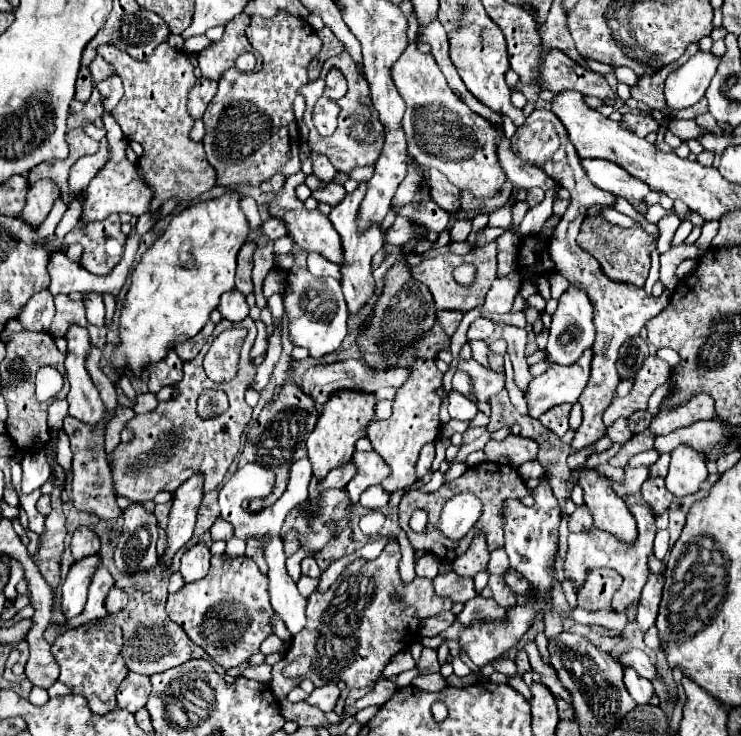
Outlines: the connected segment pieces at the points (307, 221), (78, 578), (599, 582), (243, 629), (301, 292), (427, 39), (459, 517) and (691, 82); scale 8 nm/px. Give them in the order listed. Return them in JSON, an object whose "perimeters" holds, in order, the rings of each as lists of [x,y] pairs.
{"perimeters":[[[[302,171],[296,173],[296,175],[286,177],[284,189],[282,189],[282,191],[274,197],[274,201],[270,203],[270,213],[272,213],[274,217],[284,219],[284,223],[286,223],[286,227],[288,227],[288,233],[294,237],[294,241],[296,241],[302,249],[306,249],[308,253],[310,253],[310,251],[320,253],[320,255],[326,257],[328,261],[342,265],[342,263],[344,263],[342,239],[340,239],[340,235],[336,233],[332,221],[330,221],[326,215],[322,215],[320,211],[308,211],[308,209],[304,207],[304,203],[300,203],[300,201],[296,199],[294,189],[296,189],[300,183],[304,183],[304,179],[306,179],[306,175],[304,175]]],[[[94,553],[94,555],[86,555],[78,559],[70,567],[66,581],[62,583],[62,605],[60,605],[66,619],[76,617],[84,611],[92,575],[100,565],[102,565],[102,557],[100,553]]],[[[592,569],[586,581],[578,589],[578,605],[586,611],[612,611],[612,595],[620,587],[622,579],[618,573],[608,569]]],[[[220,555],[220,557],[212,557],[212,565],[210,571],[204,579],[194,581],[184,585],[180,591],[170,593],[168,595],[168,603],[166,603],[166,613],[172,621],[176,621],[186,633],[188,637],[200,645],[220,667],[224,669],[232,669],[242,665],[244,661],[248,661],[254,653],[260,651],[260,643],[272,633],[270,627],[270,617],[274,613],[270,599],[268,599],[268,579],[264,573],[258,571],[256,563],[248,557],[228,557],[228,555]]],[[[306,269],[288,271],[284,307],[288,311],[288,329],[294,345],[306,347],[310,357],[322,357],[336,351],[348,333],[348,309],[344,303],[342,287],[336,279],[316,279]]],[[[434,21],[432,25],[424,27],[424,31],[418,31],[416,41],[428,43],[428,45],[432,47],[432,55],[434,55],[434,59],[436,59],[440,71],[444,73],[448,85],[452,87],[452,91],[456,91],[456,95],[458,95],[460,99],[462,99],[472,111],[478,113],[478,115],[484,115],[490,123],[502,127],[500,115],[498,115],[496,111],[492,111],[488,105],[484,105],[476,99],[476,97],[466,89],[466,85],[462,83],[460,75],[456,73],[456,67],[454,67],[454,63],[450,61],[450,55],[448,55],[448,37],[446,37],[446,31],[444,31],[444,27],[440,25],[440,21]]],[[[472,493],[454,495],[442,509],[440,529],[450,539],[464,537],[478,521],[482,511],[481,501]]],[[[698,51],[680,69],[672,71],[664,85],[668,107],[684,109],[698,103],[704,97],[712,77],[716,75],[718,65],[718,55],[712,55],[712,51]]]]}

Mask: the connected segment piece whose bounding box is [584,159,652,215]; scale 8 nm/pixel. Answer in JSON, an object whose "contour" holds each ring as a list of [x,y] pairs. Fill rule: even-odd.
{"contour":[[[584,159],[584,169],[588,171],[588,177],[592,179],[592,183],[596,183],[596,187],[626,197],[640,215],[648,213],[648,205],[644,203],[644,197],[652,191],[650,185],[632,177],[626,169],[622,169],[612,161]]]}

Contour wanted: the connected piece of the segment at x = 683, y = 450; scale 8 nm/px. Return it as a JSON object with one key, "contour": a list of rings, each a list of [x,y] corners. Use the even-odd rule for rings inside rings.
{"contour":[[[678,445],[670,455],[672,461],[666,475],[668,491],[676,497],[696,493],[700,489],[700,483],[708,477],[706,459],[688,445]]]}

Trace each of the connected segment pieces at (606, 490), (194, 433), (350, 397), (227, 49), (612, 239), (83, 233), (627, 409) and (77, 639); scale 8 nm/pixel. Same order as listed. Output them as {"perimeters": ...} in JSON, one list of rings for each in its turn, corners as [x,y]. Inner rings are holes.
{"perimeters":[[[[586,471],[582,473],[578,483],[584,489],[584,503],[594,517],[594,527],[612,533],[626,545],[634,545],[638,537],[634,515],[624,499],[620,499],[612,491],[606,479],[602,475],[596,475],[594,471]]],[[[246,317],[244,321],[240,321],[240,325],[248,327],[250,333],[244,339],[244,353],[240,355],[238,375],[232,381],[214,383],[204,375],[202,357],[212,345],[212,337],[210,337],[208,343],[202,347],[202,351],[194,359],[184,363],[184,377],[180,383],[176,383],[178,395],[170,401],[160,401],[158,407],[146,415],[134,415],[126,423],[134,439],[118,445],[112,451],[112,461],[110,461],[116,497],[122,495],[132,501],[152,501],[154,495],[160,491],[174,493],[178,485],[182,485],[196,471],[204,473],[206,491],[220,485],[228,467],[232,465],[234,457],[240,453],[244,445],[242,433],[252,419],[252,407],[244,401],[244,393],[254,383],[256,377],[256,365],[254,359],[250,357],[250,349],[254,347],[254,339],[256,339],[256,323],[254,319]],[[206,389],[222,389],[230,401],[230,407],[212,419],[202,419],[196,413],[196,401]]],[[[336,391],[324,403],[324,411],[316,423],[316,429],[308,437],[308,459],[312,461],[314,475],[322,479],[330,469],[342,467],[352,461],[354,443],[366,435],[368,423],[374,419],[376,395],[362,391]]],[[[246,13],[236,15],[236,19],[232,19],[232,23],[226,25],[224,37],[198,53],[198,65],[204,77],[218,81],[220,75],[234,65],[238,55],[242,55],[244,51],[252,53],[252,45],[246,39],[248,21],[250,15]]],[[[588,217],[582,223],[578,243],[582,245],[582,249],[586,253],[596,257],[600,265],[604,265],[604,271],[610,279],[616,279],[616,281],[622,281],[622,283],[632,283],[636,287],[644,285],[648,271],[650,271],[650,251],[656,245],[654,245],[652,237],[642,227],[624,229],[624,227],[618,227],[618,225],[610,225],[602,217]]],[[[112,214],[104,221],[88,223],[88,227],[80,227],[80,223],[64,237],[66,245],[80,243],[84,247],[84,255],[80,265],[92,271],[94,275],[108,275],[124,253],[124,235],[120,231],[120,217]]],[[[648,357],[636,375],[630,395],[614,399],[604,411],[604,423],[610,427],[618,417],[630,417],[638,409],[648,407],[650,395],[670,379],[670,365],[658,357]]],[[[92,619],[90,623],[66,631],[52,645],[52,655],[60,667],[58,681],[70,687],[74,695],[82,695],[88,701],[90,711],[96,715],[106,715],[118,709],[116,691],[128,675],[128,667],[122,657],[122,647],[122,629],[118,625],[104,623],[102,619]]]]}

